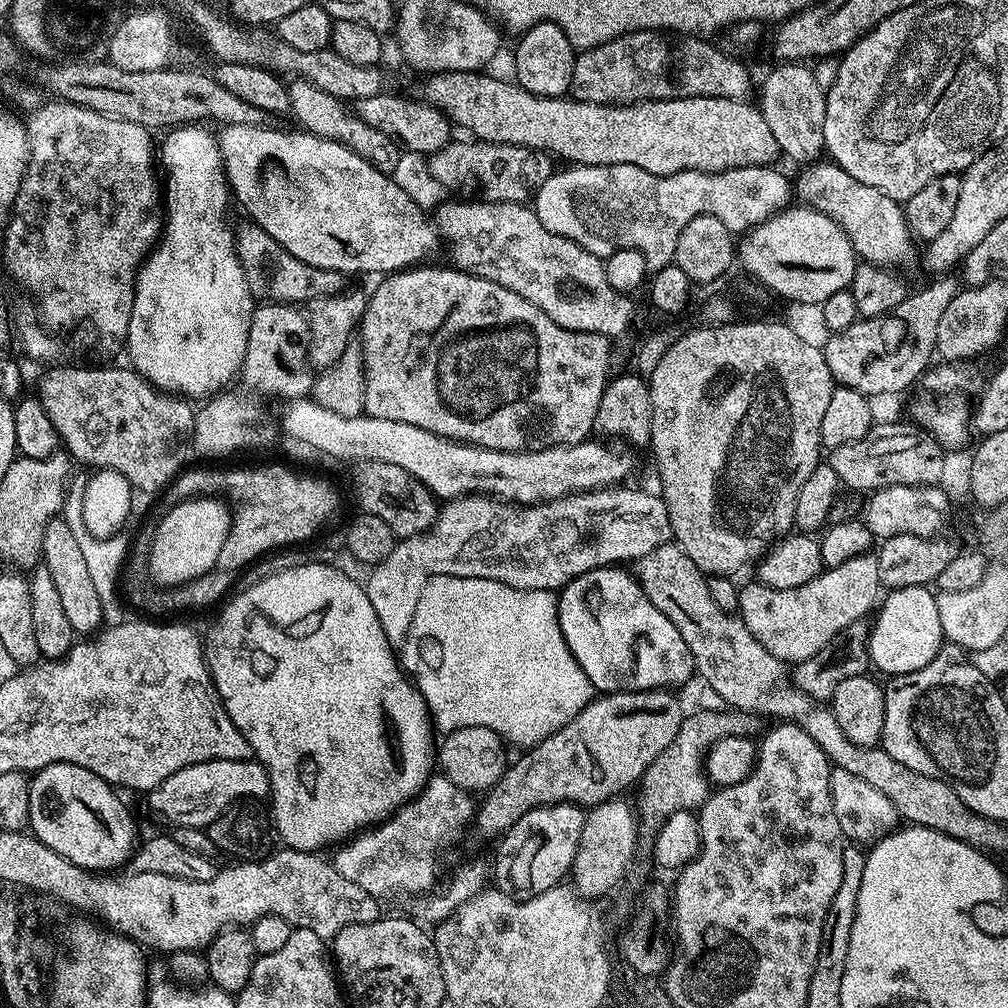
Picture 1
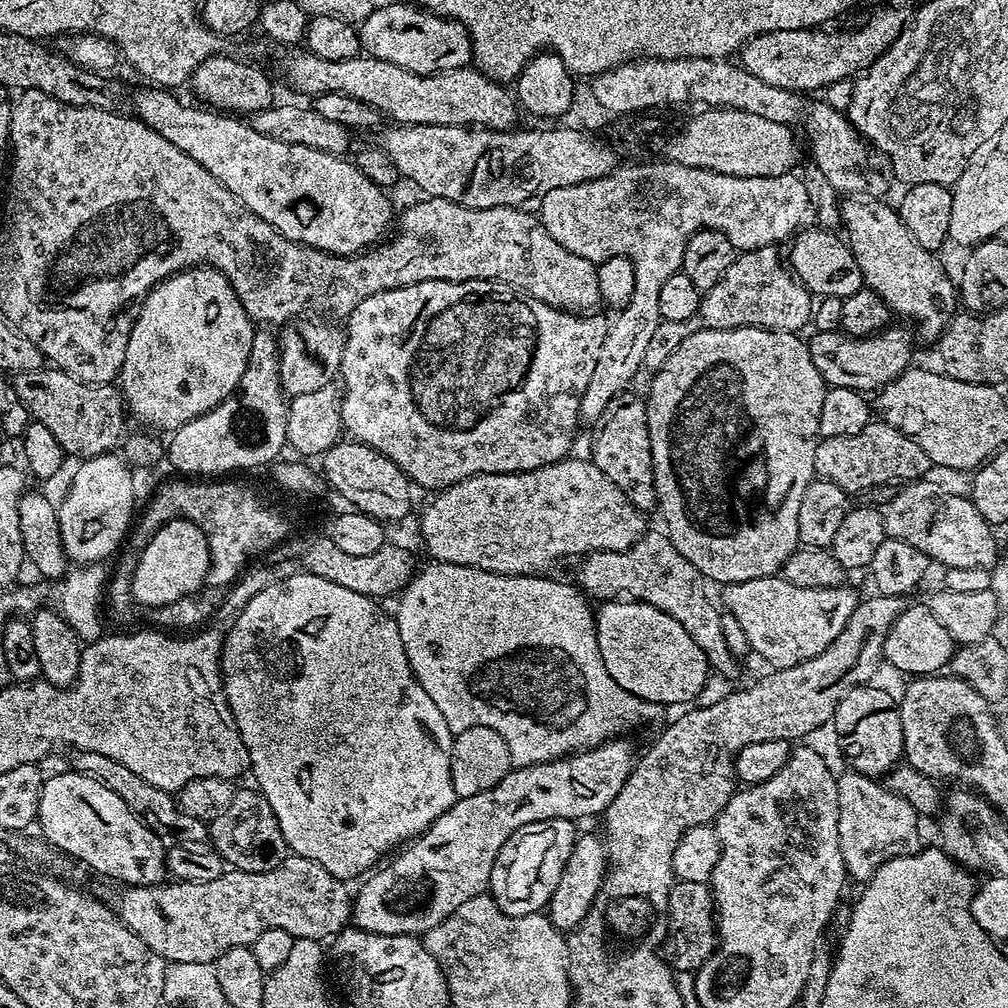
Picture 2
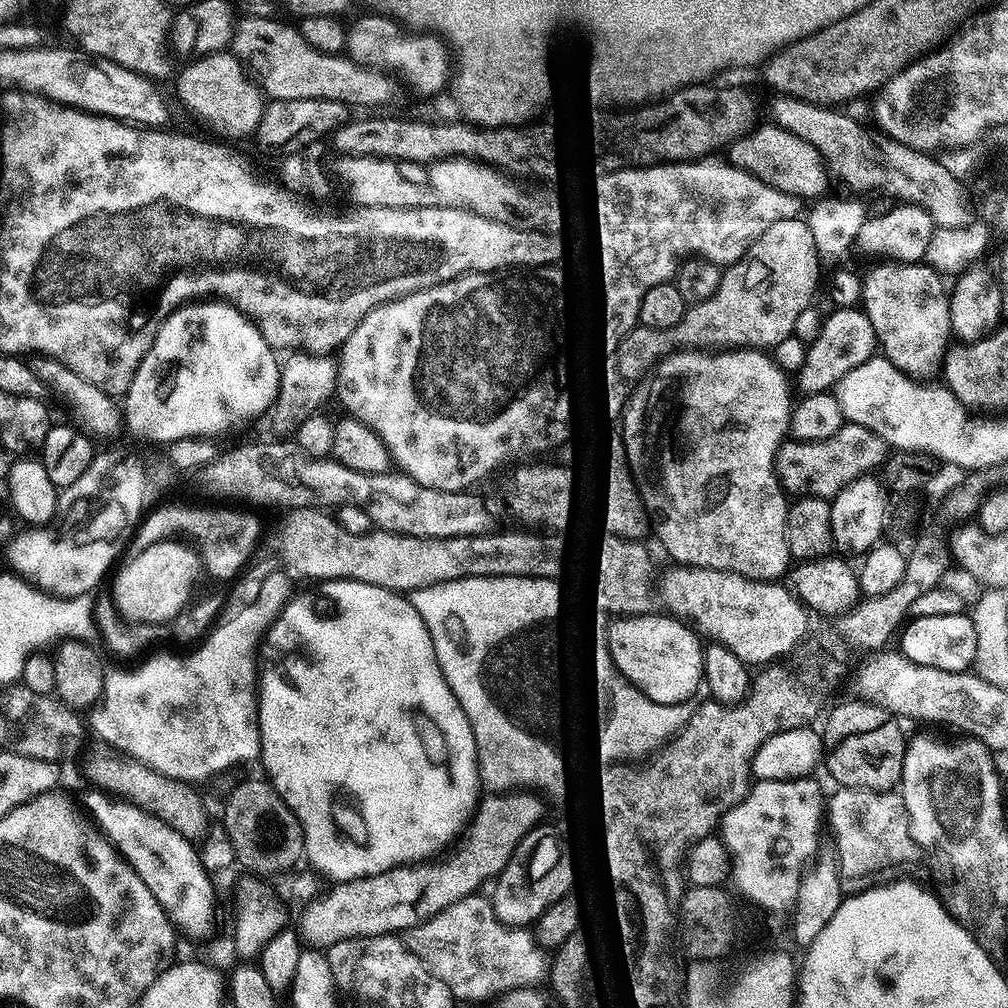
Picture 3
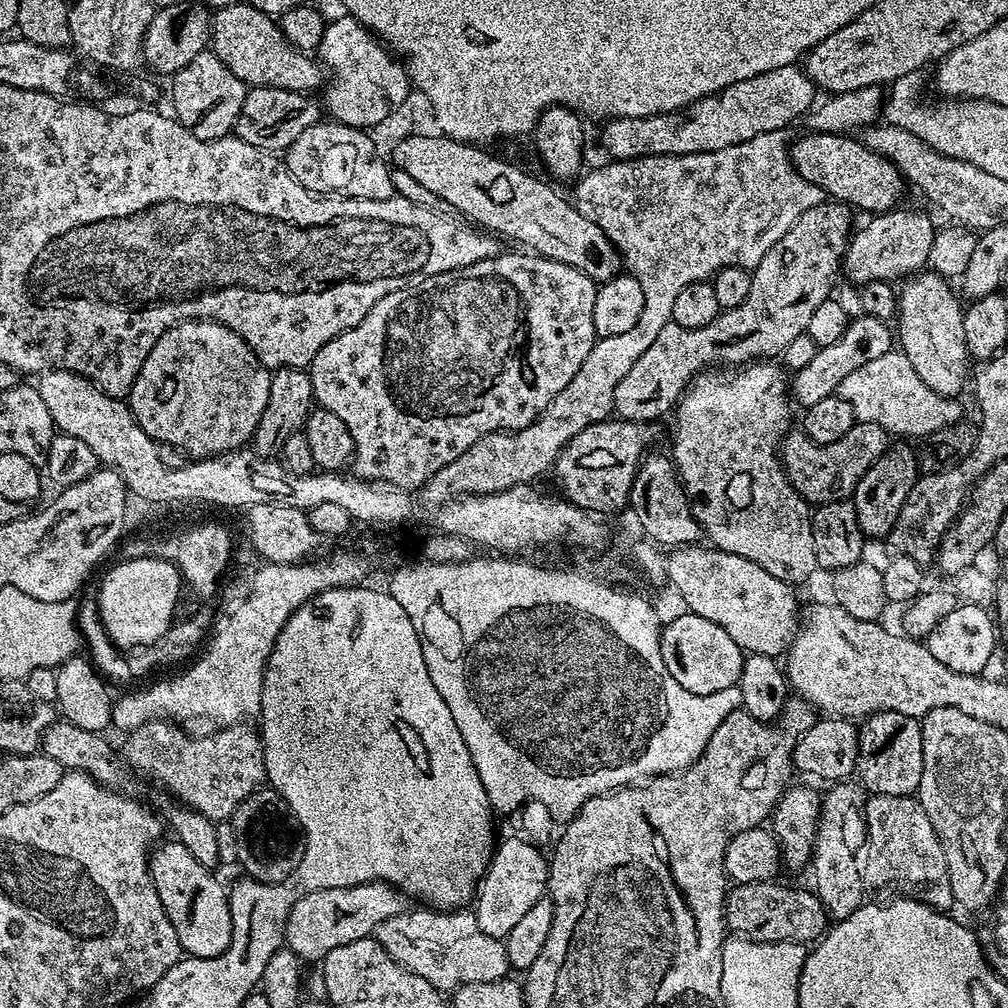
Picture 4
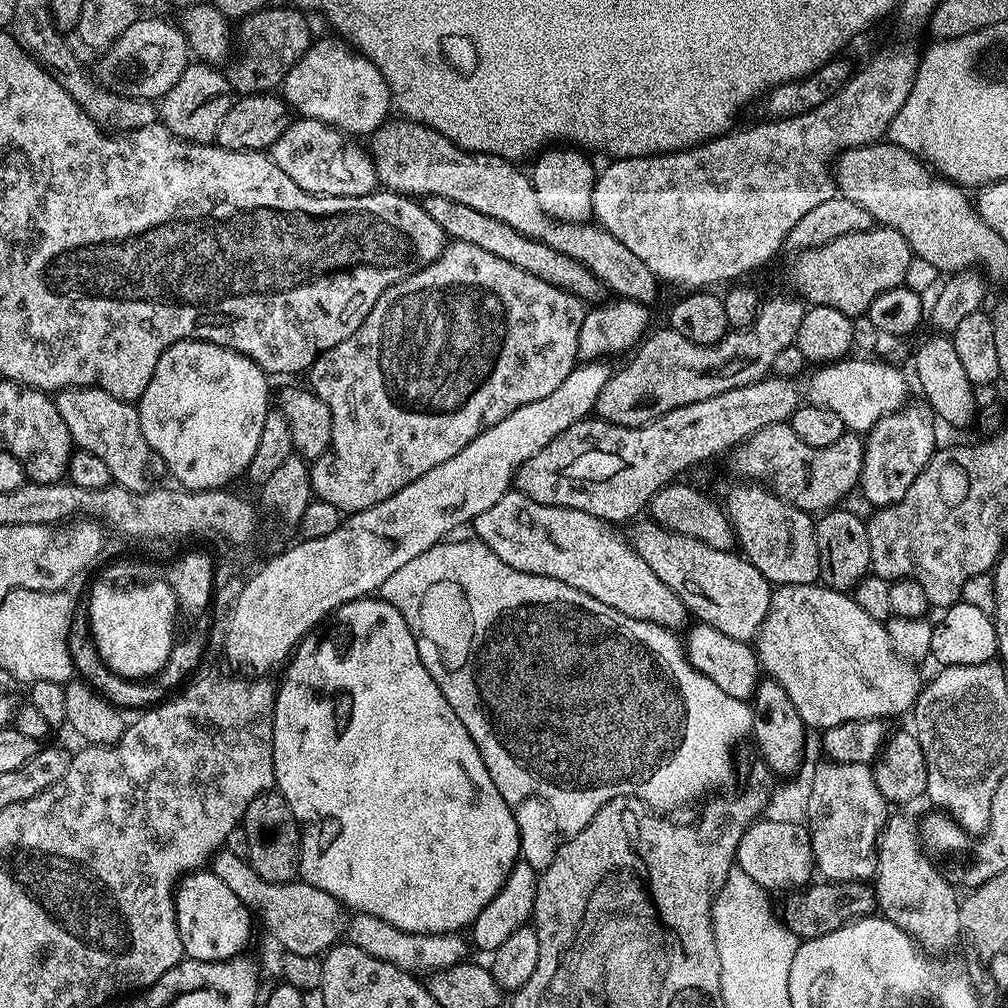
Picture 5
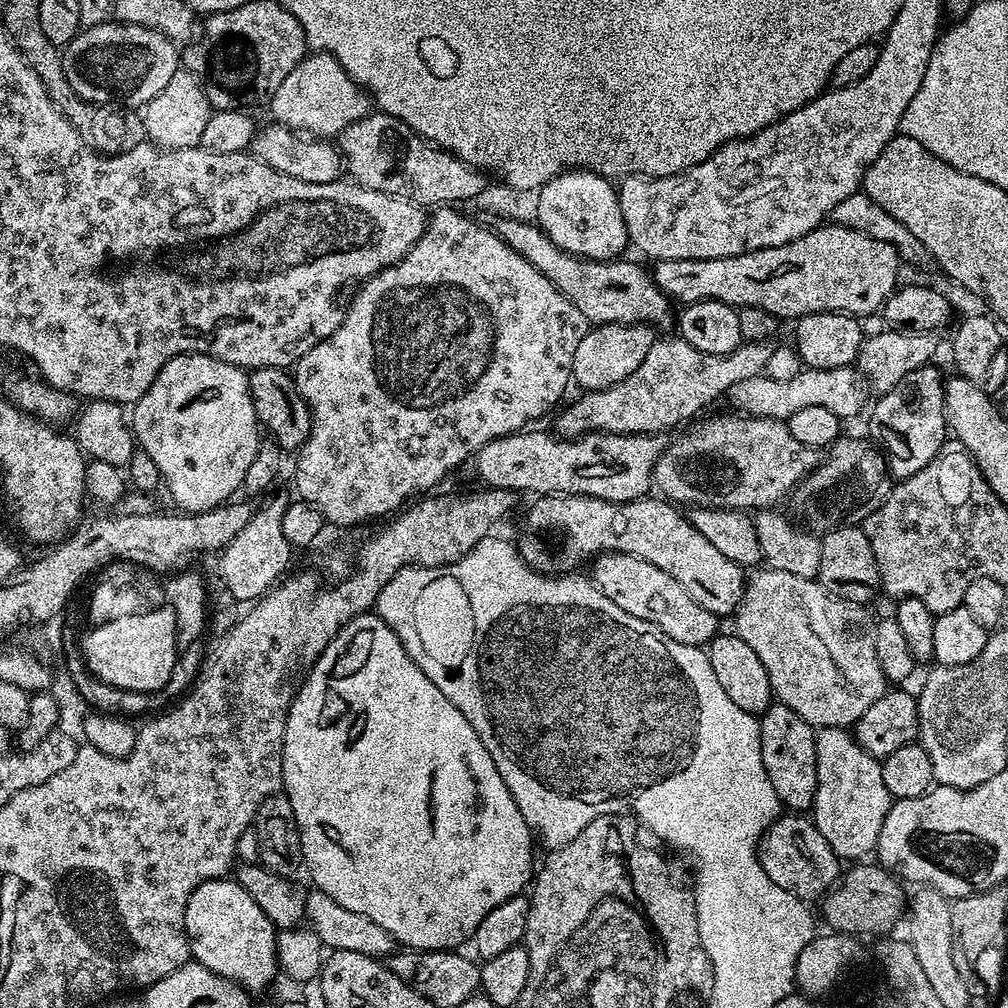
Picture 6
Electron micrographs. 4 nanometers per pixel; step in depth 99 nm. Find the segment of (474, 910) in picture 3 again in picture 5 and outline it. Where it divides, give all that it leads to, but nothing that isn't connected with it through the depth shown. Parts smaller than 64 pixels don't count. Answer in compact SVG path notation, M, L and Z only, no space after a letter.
M355 913L353 920L346 924L347 943L358 946L358 950L366 950L370 958L378 958L382 962L390 962L390 966L398 966L403 972L413 974L431 974L441 972L450 966L461 963L464 956L463 935L455 932L442 934L414 934L398 930L398 926L390 926L390 922L382 922L374 914Z

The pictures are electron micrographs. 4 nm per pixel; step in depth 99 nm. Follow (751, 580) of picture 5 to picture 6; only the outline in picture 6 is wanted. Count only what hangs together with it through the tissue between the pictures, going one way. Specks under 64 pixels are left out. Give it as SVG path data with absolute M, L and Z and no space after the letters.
M563 494L533 499L520 528L519 555L527 558L527 564L535 572L558 577L575 573L584 563L585 567L605 552L625 552L627 556L637 556L666 570L666 574L670 574L698 606L706 606L710 614L718 618L731 617L744 597L745 569L704 538L677 505L663 498L652 499L631 500L625 504Z

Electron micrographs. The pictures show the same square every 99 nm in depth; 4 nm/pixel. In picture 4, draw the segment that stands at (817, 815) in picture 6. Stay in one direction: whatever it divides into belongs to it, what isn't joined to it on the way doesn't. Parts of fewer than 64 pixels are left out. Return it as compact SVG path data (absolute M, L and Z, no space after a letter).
M836 782L831 785L828 793L823 793L820 806L820 820L816 823L816 846L812 850L810 872L816 875L814 891L819 896L824 907L837 921L842 921L856 908L859 908L866 895L865 885L862 883L862 868L856 864L856 855L861 855L866 841L865 801L866 792L856 782Z

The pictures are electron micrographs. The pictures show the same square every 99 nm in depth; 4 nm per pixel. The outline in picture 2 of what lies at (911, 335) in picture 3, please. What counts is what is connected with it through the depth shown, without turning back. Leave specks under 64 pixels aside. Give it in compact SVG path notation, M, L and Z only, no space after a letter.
M848 198L842 204L842 220L847 226L846 243L858 262L865 285L886 302L889 313L916 323L914 332L924 340L939 341L945 326L958 308L958 288L948 277L937 253L923 248L910 234L895 207L880 200Z

